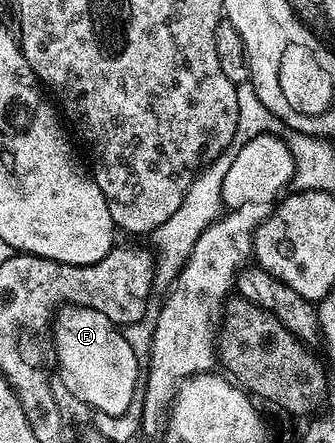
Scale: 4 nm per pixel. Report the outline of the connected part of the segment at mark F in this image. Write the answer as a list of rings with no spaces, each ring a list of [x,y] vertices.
[[[63,305],[59,307],[52,320],[52,356],[58,359],[57,379],[68,386],[71,394],[76,394],[80,402],[84,402],[87,409],[103,412],[106,416],[118,416],[126,408],[126,403],[130,400],[130,387],[134,384],[134,379],[140,376],[140,358],[126,341],[123,329],[119,325],[113,324],[100,311],[94,311],[88,307],[78,305]]]

